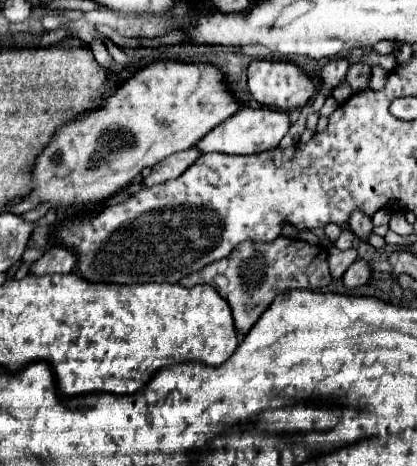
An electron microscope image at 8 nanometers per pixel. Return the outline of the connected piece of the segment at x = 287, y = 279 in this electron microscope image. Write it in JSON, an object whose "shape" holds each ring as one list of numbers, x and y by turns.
{"shape":[[278,237,270,243,244,241,240,243,226,259,220,259,204,269,180,279,180,285,194,287,200,283,212,285,230,305,234,317,234,329,240,335,246,335,260,315,270,307,276,295,288,289,322,289,332,281,328,269,328,251,320,245,310,245,298,239]]}

